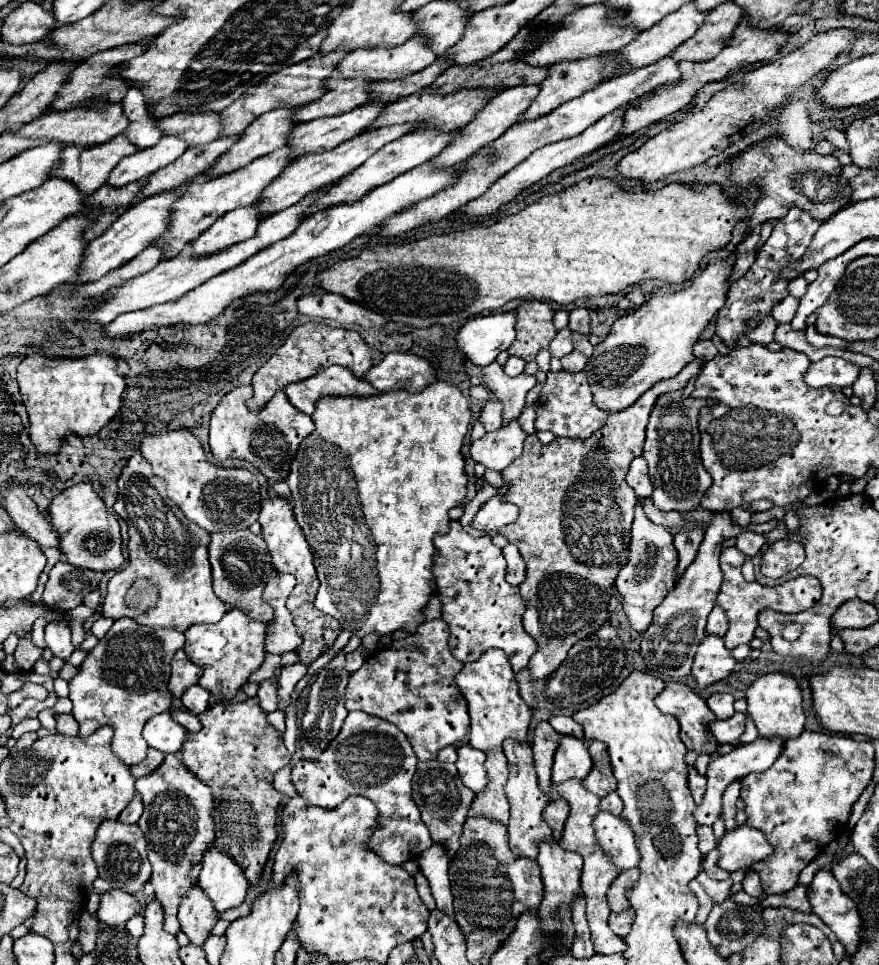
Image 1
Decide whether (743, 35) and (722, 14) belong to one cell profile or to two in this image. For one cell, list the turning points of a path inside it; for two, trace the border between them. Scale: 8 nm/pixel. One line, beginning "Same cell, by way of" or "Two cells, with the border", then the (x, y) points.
Two cells, with the border (679, 64), (681, 61), (703, 62), (714, 59), (719, 54), (719, 51), (729, 42), (731, 33), (733, 33), (743, 17)

